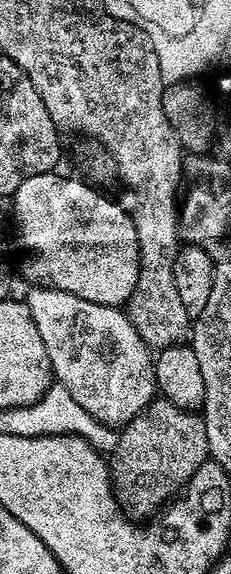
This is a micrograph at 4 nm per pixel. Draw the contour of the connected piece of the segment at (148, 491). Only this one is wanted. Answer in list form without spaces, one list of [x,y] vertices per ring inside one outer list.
[[[164,398],[154,399],[121,433],[107,460],[115,500],[133,520],[154,517],[190,482],[197,468],[208,461],[208,433],[202,417],[177,408]]]

